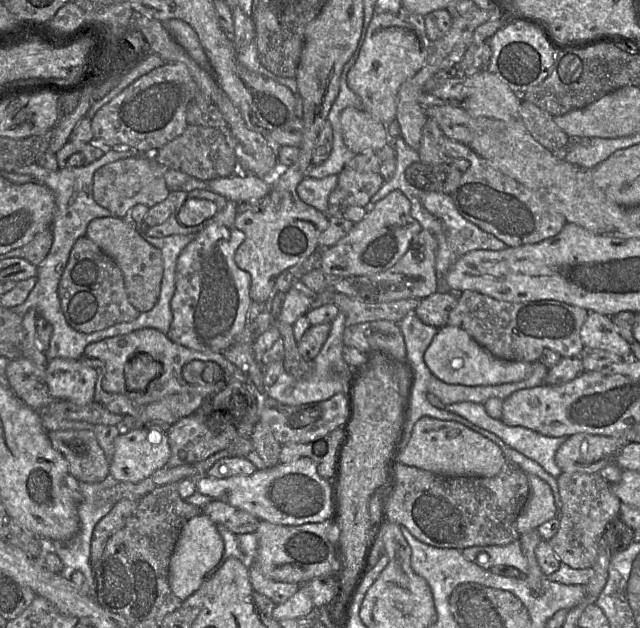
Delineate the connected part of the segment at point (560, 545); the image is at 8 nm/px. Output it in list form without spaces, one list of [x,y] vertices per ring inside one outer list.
[[[562,473],[557,482],[562,502],[559,512],[560,527],[548,542],[560,562],[574,569],[592,568],[599,539],[608,523],[618,517],[621,501],[613,493],[611,484],[600,473]]]

